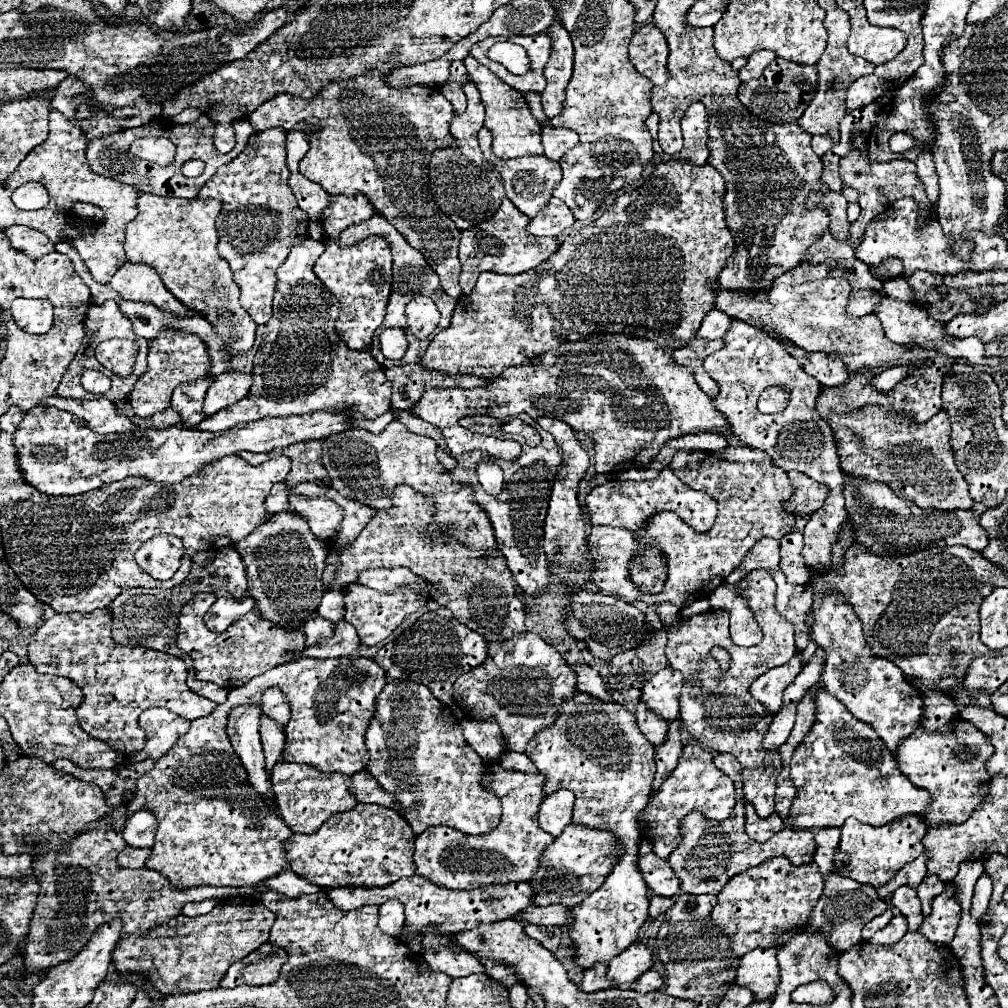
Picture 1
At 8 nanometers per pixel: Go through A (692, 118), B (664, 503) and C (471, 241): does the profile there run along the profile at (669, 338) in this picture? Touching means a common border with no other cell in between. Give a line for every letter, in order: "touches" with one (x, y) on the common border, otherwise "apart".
A: touches (685, 161)
B: apart
C: touches (511, 274)

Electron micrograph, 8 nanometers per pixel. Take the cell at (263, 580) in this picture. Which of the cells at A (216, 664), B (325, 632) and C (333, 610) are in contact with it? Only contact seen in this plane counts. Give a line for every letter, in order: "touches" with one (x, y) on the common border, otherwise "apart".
A: touches (274, 624)
B: touches (308, 619)
C: touches (320, 602)

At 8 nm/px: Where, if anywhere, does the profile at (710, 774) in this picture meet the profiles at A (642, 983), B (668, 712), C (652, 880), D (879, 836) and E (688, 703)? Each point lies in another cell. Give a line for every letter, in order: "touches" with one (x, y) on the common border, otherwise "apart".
A: apart
B: apart
C: touches (653, 848)
D: apart
E: touches (703, 747)

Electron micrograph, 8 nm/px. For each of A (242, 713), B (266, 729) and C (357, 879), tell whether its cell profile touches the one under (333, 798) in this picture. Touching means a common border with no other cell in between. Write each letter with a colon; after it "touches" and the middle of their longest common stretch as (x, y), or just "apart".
A: touches (271, 787)
B: touches (274, 765)
C: touches (325, 820)

